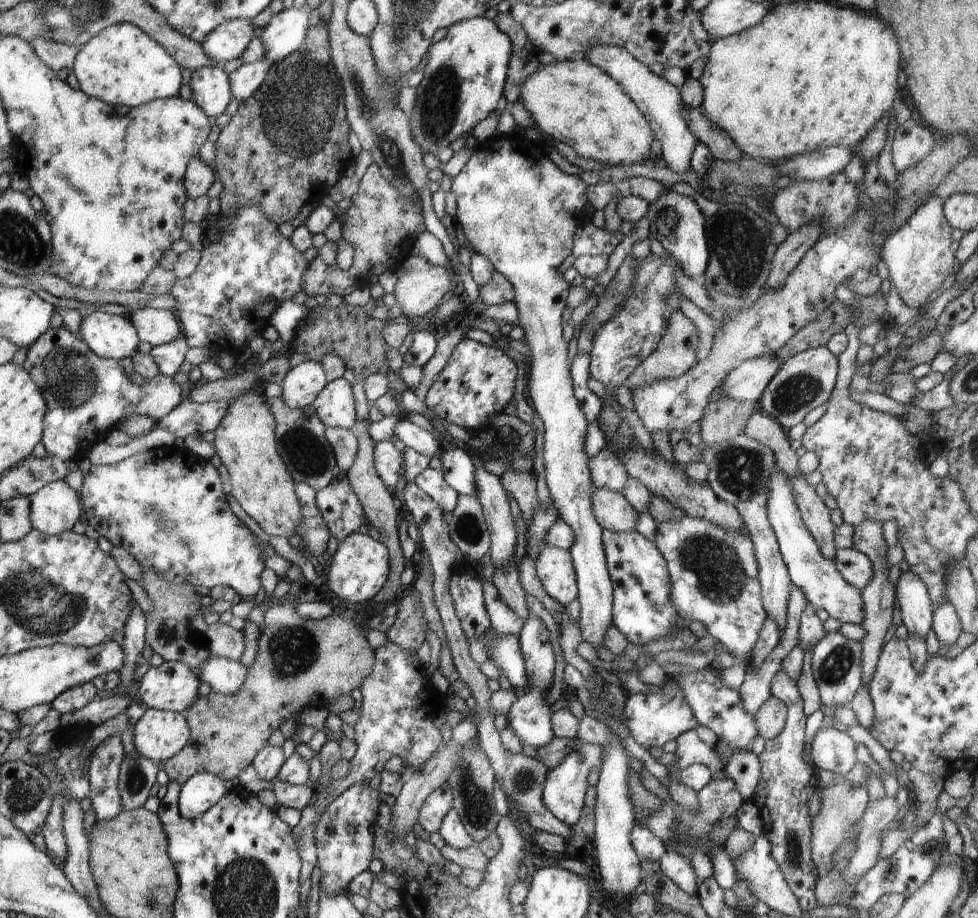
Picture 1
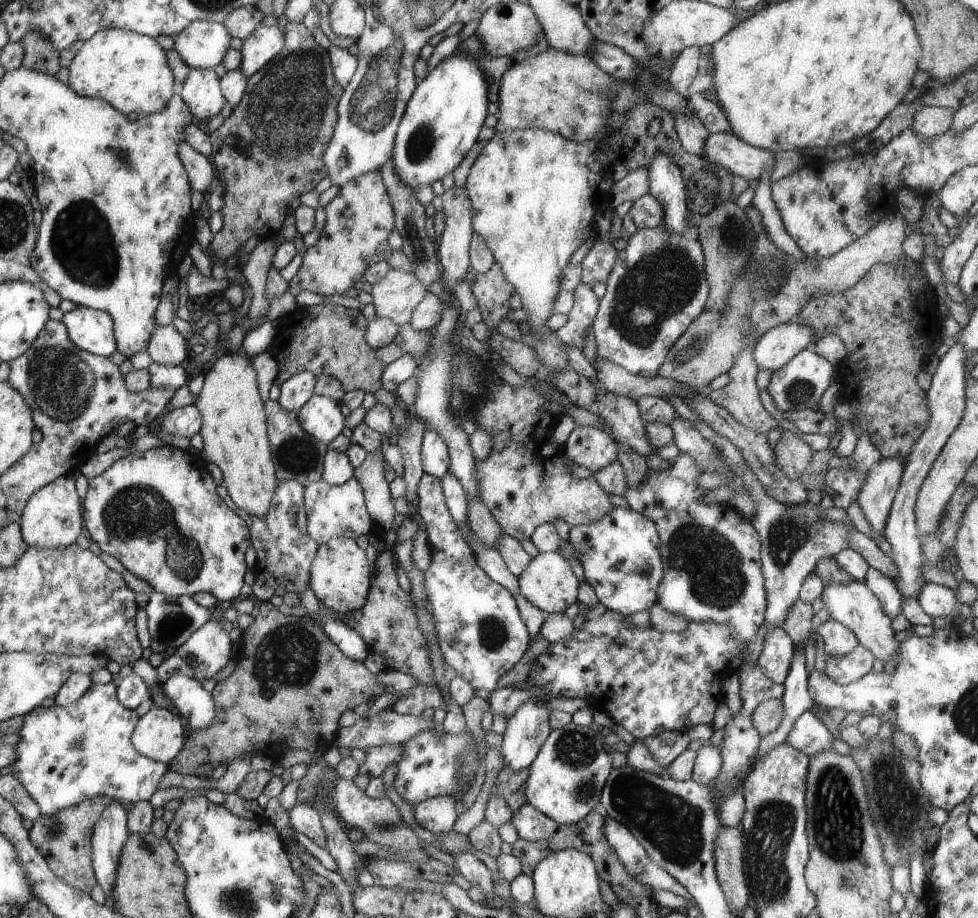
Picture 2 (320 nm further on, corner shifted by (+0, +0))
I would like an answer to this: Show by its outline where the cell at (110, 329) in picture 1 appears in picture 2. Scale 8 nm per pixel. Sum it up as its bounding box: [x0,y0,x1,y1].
[61,307,117,357]

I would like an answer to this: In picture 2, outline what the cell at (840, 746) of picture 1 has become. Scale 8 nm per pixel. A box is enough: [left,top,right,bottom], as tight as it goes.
[785,711,834,756]

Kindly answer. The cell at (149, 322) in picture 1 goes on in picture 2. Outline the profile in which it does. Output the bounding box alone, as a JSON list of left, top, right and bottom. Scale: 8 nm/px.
[146,325,188,367]

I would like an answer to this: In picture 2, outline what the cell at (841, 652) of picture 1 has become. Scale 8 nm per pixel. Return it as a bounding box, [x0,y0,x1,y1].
[814,619,859,658]

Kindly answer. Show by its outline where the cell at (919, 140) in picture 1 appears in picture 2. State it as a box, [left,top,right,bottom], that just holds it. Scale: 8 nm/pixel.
[910,106,956,140]

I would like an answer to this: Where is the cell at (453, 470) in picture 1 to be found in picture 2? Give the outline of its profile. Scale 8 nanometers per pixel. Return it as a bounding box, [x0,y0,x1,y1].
[421,429,449,479]

